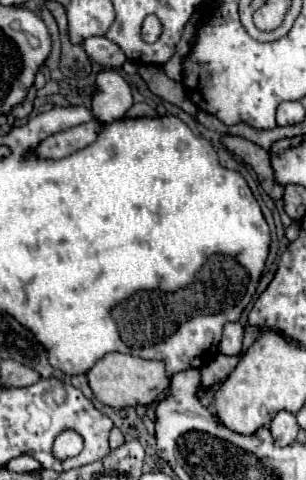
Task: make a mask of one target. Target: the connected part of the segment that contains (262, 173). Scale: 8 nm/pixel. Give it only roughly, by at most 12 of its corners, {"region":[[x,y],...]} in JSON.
{"region":[[232,135],[222,145],[256,171],[266,195],[282,199],[268,151]]}

